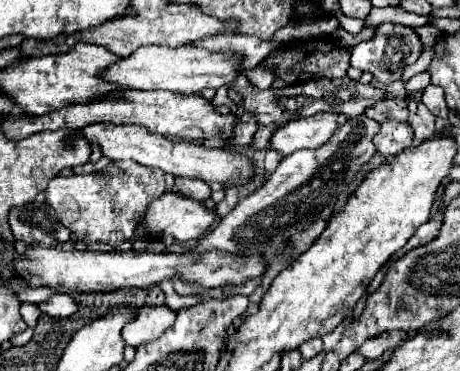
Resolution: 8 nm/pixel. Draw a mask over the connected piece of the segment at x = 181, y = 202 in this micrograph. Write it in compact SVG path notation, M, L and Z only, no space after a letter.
M162 193L144 213L144 227L152 237L164 237L172 235L176 241L186 243L186 241L196 241L202 239L218 221L216 211L208 209L204 203L194 201L190 197L182 197L178 193Z

